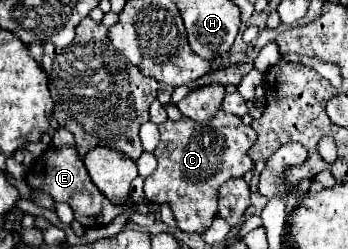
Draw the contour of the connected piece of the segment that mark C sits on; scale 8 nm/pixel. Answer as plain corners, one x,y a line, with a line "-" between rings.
219,111
209,123
197,123
189,117
181,117
181,121
167,119
159,125
159,133
161,143
155,149
159,165
145,177
145,197
157,205
169,205
181,231
203,233
217,215
217,189
227,179
243,177
251,171
253,161
247,151
257,141
257,133
241,117
225,111

